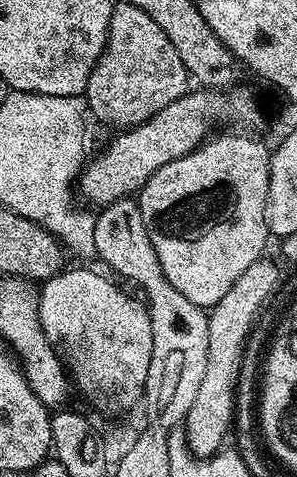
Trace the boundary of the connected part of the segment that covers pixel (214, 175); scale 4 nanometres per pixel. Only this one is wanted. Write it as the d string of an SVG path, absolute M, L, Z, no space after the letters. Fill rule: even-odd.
M222 131L203 141L199 149L160 167L144 188L138 190L136 200L140 215L144 215L144 227L148 227L150 242L156 247L160 267L168 283L172 283L184 299L203 307L213 307L228 295L232 283L236 283L252 263L263 260L266 240L272 237L266 222L270 155L268 145L266 149L265 143L257 141L254 135Z

